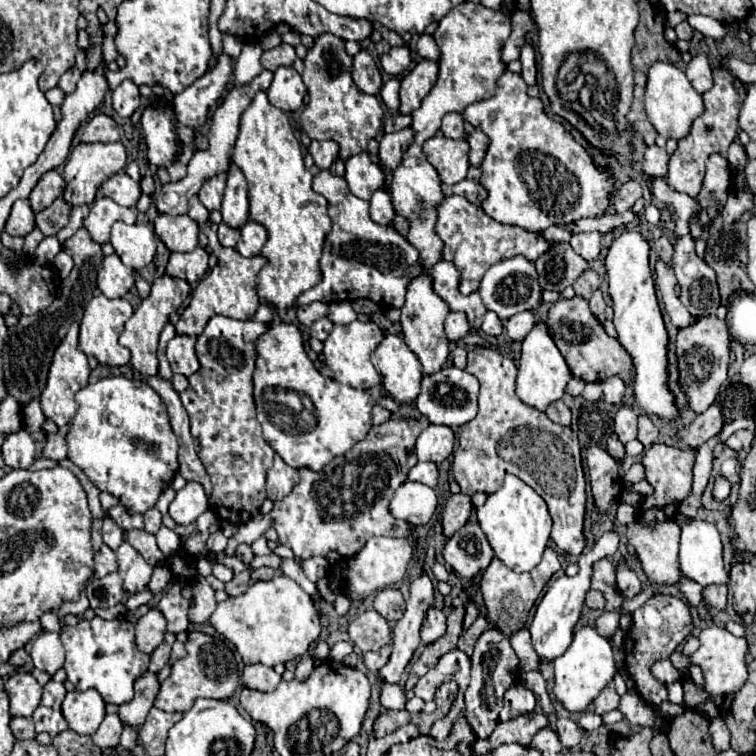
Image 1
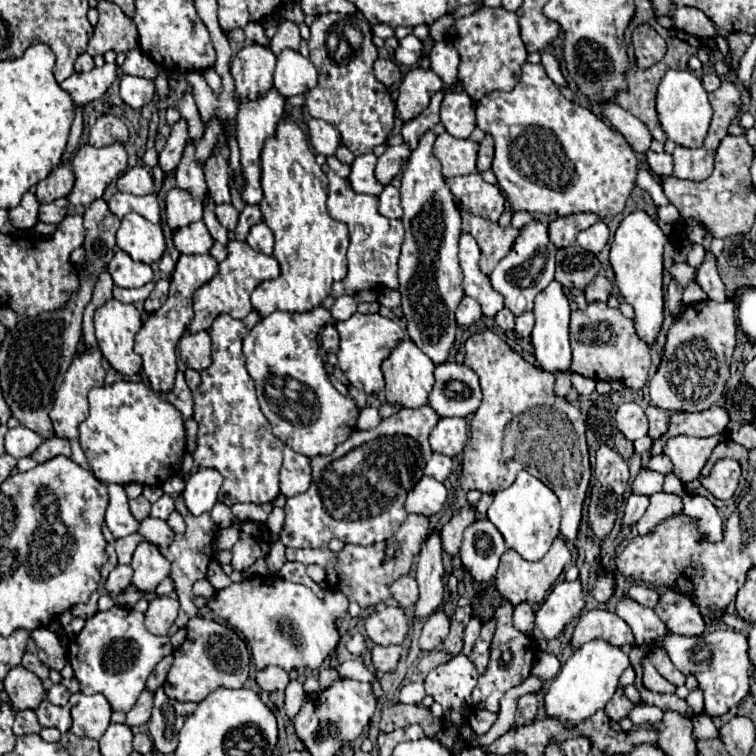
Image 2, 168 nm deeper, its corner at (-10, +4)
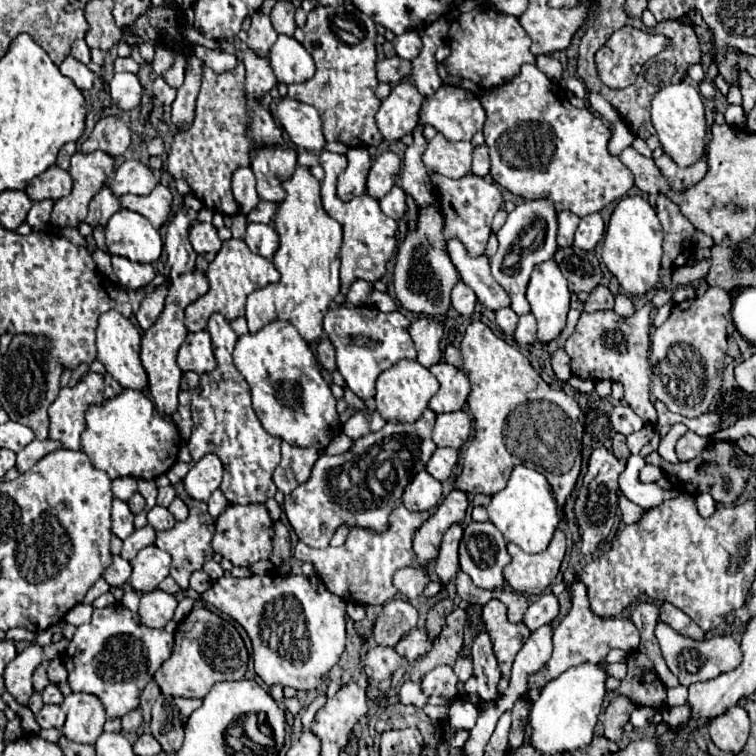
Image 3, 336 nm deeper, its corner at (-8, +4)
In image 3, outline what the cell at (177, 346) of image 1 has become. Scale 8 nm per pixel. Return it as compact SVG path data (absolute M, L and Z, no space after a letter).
M198 331L188 333L180 351L178 351L178 367L182 371L194 371L198 375L210 373L216 369L216 359L210 345L210 333Z

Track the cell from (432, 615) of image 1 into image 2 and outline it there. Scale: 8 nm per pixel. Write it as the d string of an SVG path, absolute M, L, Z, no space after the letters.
M438 609L428 617L428 621L422 627L422 637L420 637L422 651L436 649L448 637L448 631L450 631L450 617L442 609Z

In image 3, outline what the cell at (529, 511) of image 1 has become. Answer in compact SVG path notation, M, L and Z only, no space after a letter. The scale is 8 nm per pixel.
M524 465L514 467L508 485L492 495L492 501L488 505L490 521L496 525L496 529L504 535L504 539L516 543L526 553L540 553L548 547L554 529L560 523L560 515L556 509L556 499L552 495L552 487L546 481L546 477L534 469L528 469Z

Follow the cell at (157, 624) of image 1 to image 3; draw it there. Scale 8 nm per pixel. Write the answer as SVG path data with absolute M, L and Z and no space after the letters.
M154 589L150 593L144 593L140 597L140 621L146 627L156 627L156 629L164 629L164 625L172 619L174 609L176 609L176 597L162 591L162 589Z

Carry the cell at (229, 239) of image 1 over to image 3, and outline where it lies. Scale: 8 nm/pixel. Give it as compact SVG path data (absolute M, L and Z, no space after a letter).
M260 201L246 217L248 217L248 221L256 221L256 223L266 223L266 225L270 225L272 223L272 219L274 219L274 215L276 215L276 205L274 203L268 203L268 201Z

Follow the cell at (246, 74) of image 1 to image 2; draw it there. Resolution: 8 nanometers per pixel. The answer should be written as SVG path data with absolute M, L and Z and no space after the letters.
M248 23L244 27L244 35L246 35L246 41L248 43L256 43L256 45L262 45L262 47L270 47L270 39L266 37L266 31L260 23Z

